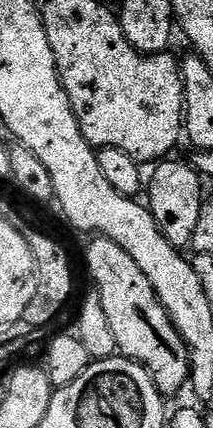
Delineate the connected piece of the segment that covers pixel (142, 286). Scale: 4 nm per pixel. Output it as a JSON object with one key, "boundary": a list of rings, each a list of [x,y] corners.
{"boundary":[[[95,236],[91,241],[94,242],[86,249],[86,269],[94,280],[93,288],[100,295],[108,327],[112,327],[112,335],[118,344],[118,353],[144,366],[159,393],[176,392],[181,385],[187,384],[190,355],[172,319],[156,300],[156,291],[152,291],[148,279],[144,279],[144,271],[136,267],[132,255],[128,255],[124,247],[112,243],[107,237]]]}

